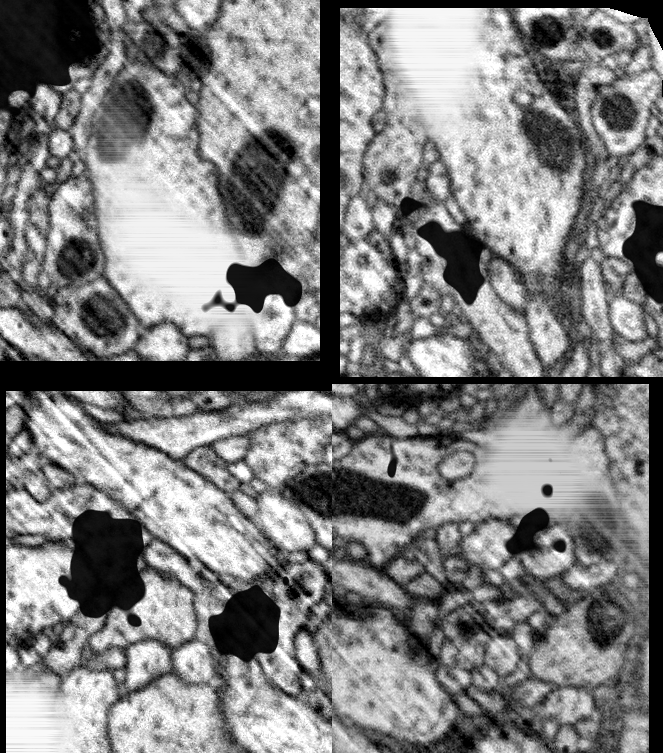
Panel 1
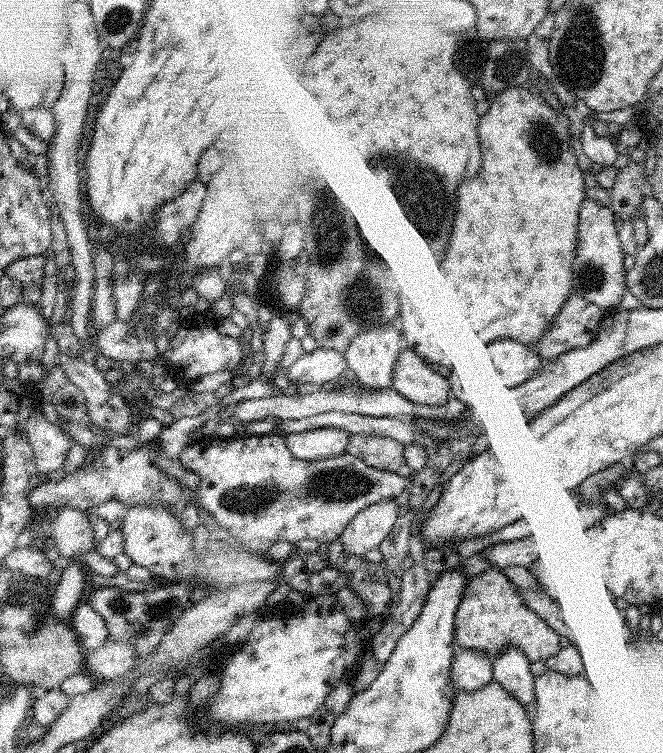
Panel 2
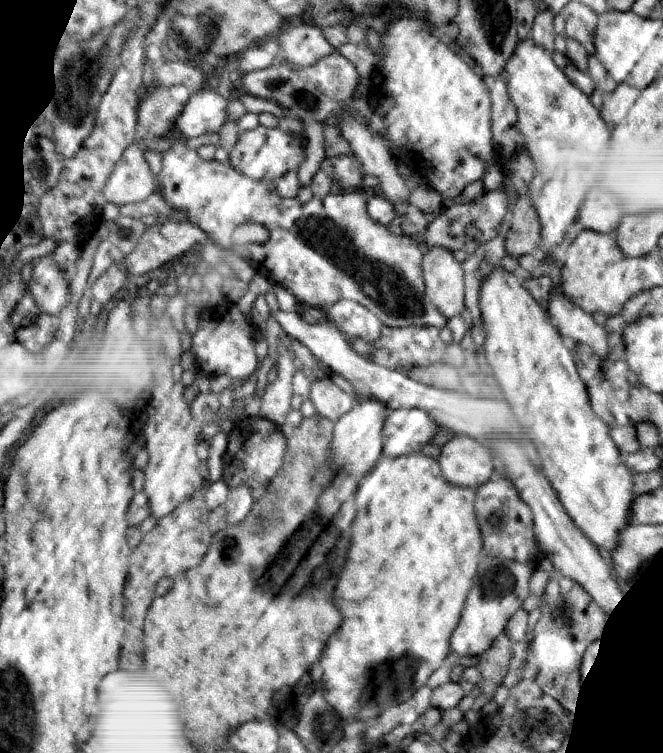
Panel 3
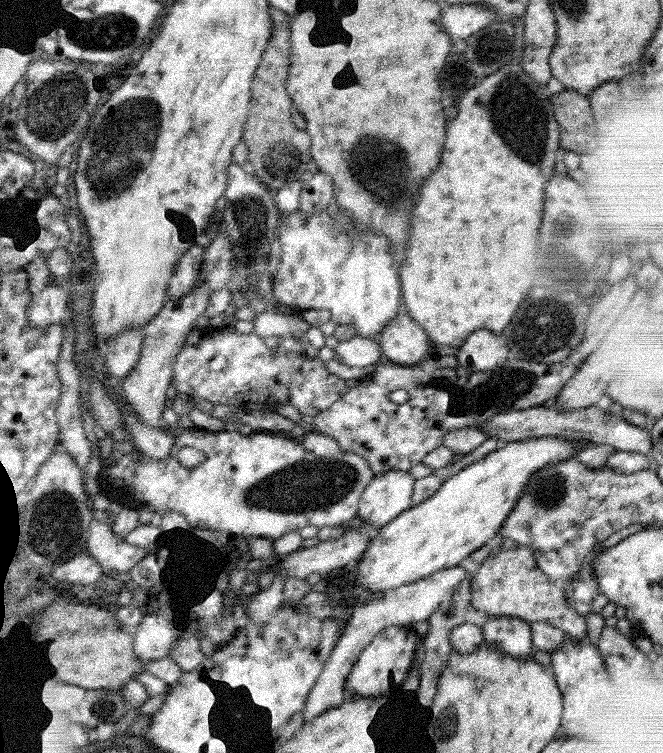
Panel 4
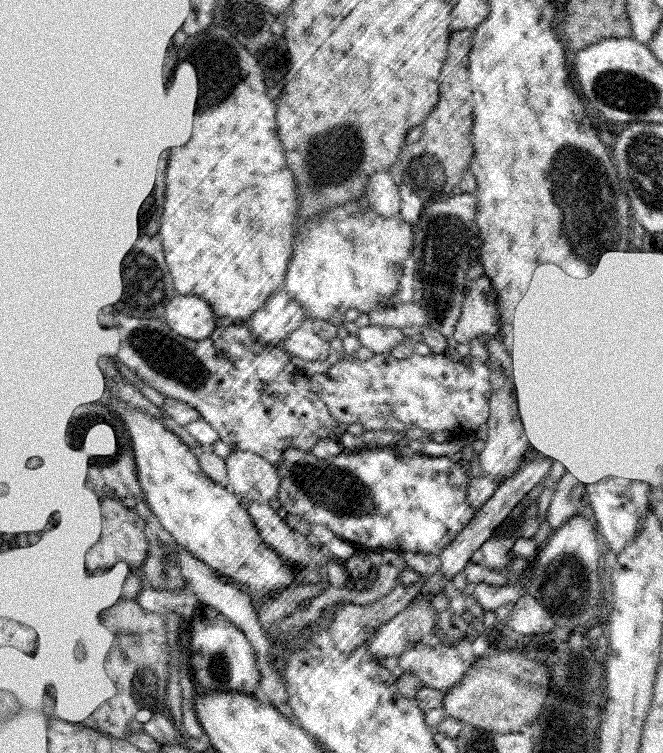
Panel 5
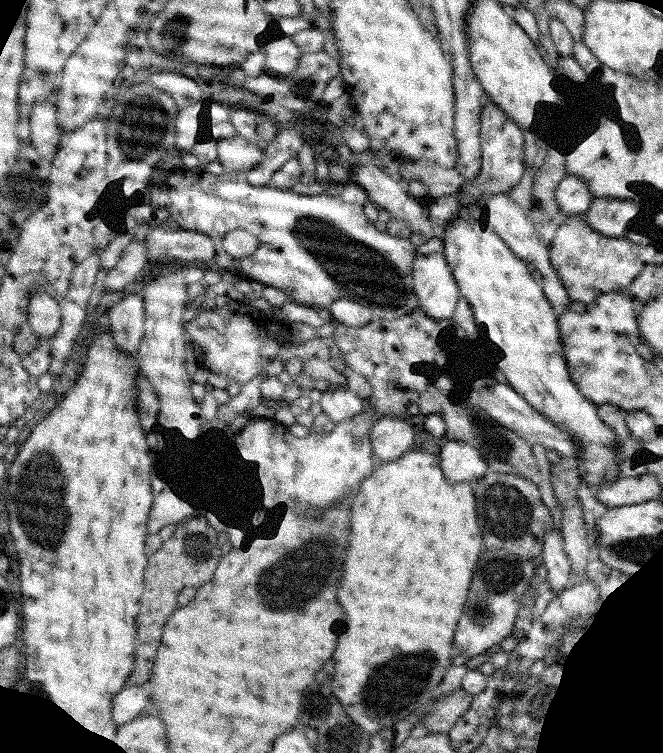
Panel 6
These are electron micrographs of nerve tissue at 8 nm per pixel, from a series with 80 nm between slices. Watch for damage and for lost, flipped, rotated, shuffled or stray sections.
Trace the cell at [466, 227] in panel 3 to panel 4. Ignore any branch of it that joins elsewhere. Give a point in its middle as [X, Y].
[381, 667]

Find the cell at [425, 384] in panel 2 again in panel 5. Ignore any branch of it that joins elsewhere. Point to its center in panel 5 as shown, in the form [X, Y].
[282, 315]

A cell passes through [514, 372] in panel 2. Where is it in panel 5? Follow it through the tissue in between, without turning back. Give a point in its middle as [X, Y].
[187, 316]

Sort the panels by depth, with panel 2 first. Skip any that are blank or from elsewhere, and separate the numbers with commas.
2, 3, 1, 6, 4, 5

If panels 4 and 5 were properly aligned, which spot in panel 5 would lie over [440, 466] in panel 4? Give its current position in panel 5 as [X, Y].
[205, 441]

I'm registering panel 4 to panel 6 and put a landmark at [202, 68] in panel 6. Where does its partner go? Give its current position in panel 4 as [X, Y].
[81, 599]

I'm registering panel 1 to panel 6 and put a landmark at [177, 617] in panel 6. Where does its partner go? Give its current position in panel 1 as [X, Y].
[375, 101]

